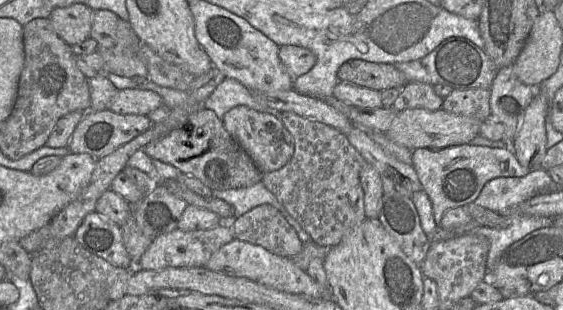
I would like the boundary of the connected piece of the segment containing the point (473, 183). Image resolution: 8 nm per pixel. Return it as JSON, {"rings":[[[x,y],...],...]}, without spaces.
{"rings":[[[463,144],[444,149],[418,148],[412,151],[412,165],[432,203],[437,227],[440,227],[441,220],[448,210],[473,203],[486,183],[492,179],[524,177],[530,172],[520,164],[509,146],[491,148]]]}

